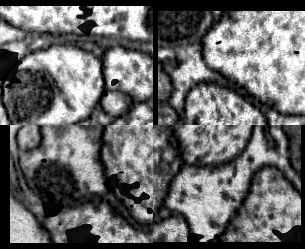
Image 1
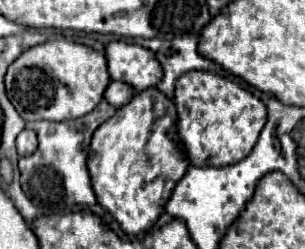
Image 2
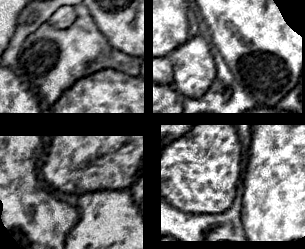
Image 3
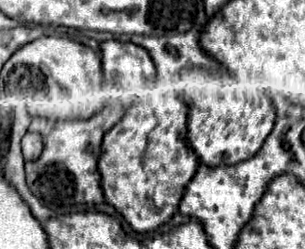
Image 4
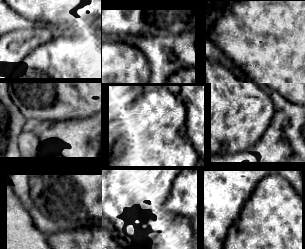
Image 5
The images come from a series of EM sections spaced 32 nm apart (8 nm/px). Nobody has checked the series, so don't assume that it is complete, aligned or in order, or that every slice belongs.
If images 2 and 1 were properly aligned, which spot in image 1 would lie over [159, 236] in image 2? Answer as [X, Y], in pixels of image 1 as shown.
[160, 228]

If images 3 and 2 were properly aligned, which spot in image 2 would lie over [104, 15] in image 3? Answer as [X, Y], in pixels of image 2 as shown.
[50, 110]

